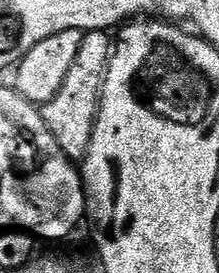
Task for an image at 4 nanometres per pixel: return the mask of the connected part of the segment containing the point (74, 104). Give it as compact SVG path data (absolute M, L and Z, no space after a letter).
M86 31L83 34L83 45L79 45L79 53L67 73L67 81L63 81L63 89L51 97L41 108L41 116L55 137L55 145L70 161L84 160L89 142L93 136L93 126L97 120L97 107L101 104L101 86L105 84L105 74L109 71L111 39L104 31Z

